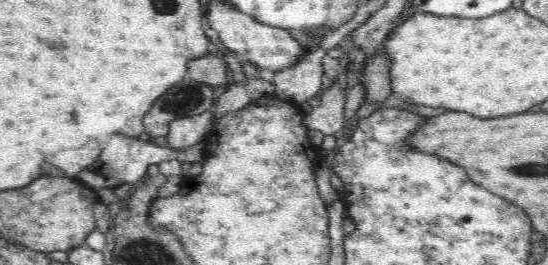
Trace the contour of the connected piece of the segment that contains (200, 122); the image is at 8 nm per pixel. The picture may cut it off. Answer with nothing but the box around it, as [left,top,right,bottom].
[166,110,212,150]

